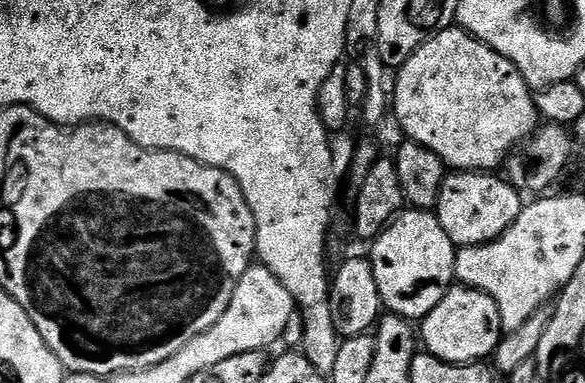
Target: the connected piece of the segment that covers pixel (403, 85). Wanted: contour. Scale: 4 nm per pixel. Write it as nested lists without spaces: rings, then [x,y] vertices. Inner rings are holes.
[[[452,27],[450,29],[441,29],[433,37],[427,38],[427,41],[418,49],[413,51],[401,68],[397,70],[396,81],[393,81],[393,117],[399,120],[399,125],[403,128],[403,137],[421,143],[429,147],[440,159],[444,165],[451,171],[495,171],[506,162],[507,154],[515,148],[516,145],[523,142],[526,137],[530,137],[540,124],[541,118],[535,111],[535,99],[532,86],[527,84],[527,80],[517,71],[517,67],[509,60],[502,57],[497,51],[493,51],[484,41],[479,41],[472,37],[466,29],[462,27]]]

